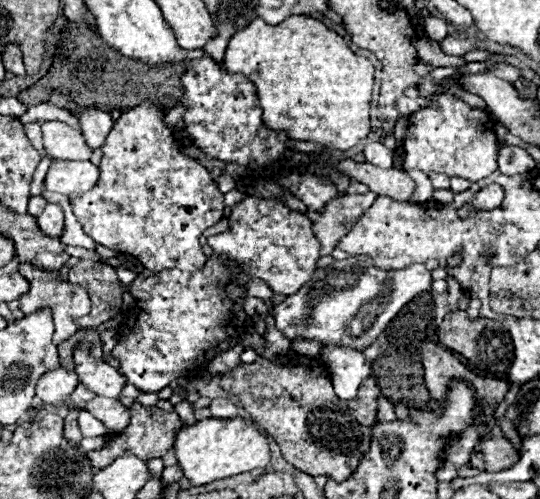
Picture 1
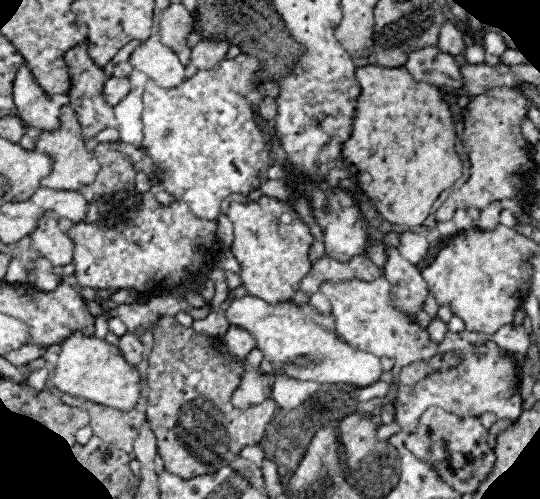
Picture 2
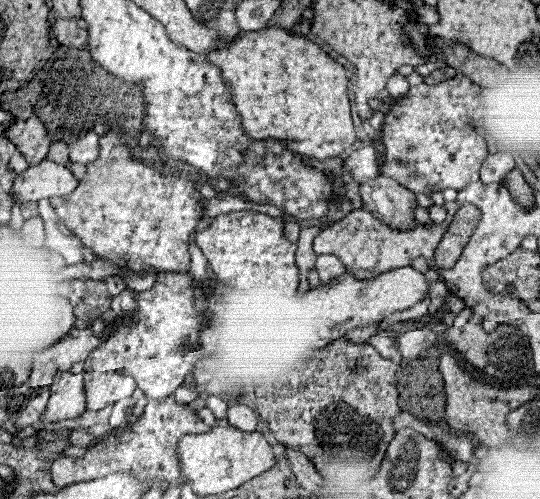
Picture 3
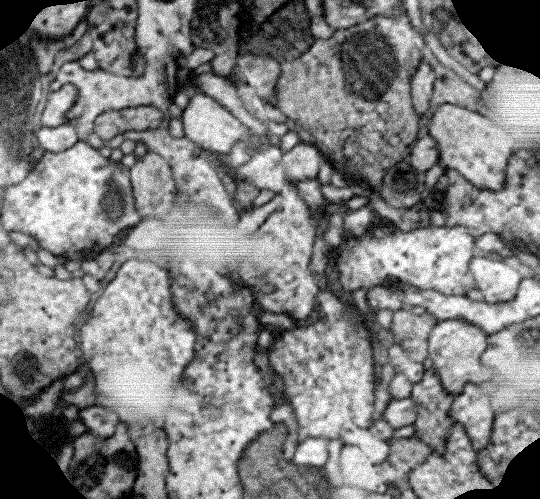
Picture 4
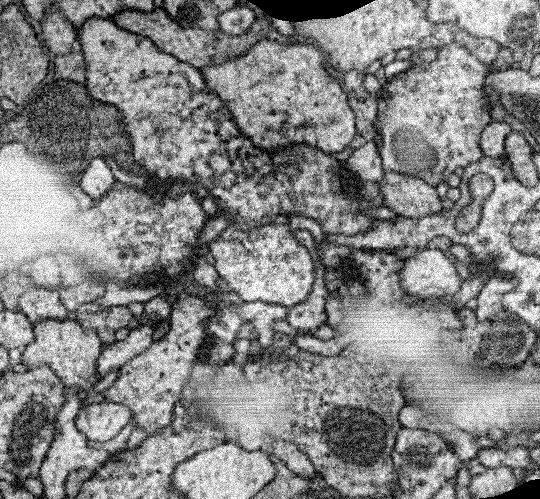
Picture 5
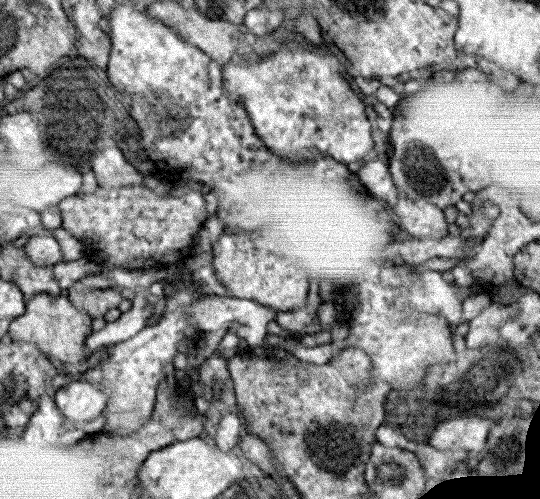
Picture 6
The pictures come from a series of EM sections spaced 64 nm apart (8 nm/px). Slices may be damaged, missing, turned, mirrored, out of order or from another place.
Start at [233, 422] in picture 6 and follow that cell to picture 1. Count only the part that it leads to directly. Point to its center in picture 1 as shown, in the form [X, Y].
[221, 408]

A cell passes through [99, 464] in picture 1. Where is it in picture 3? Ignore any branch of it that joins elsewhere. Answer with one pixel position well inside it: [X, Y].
[149, 448]

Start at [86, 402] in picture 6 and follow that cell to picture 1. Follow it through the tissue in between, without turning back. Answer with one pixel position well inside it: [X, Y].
[103, 378]

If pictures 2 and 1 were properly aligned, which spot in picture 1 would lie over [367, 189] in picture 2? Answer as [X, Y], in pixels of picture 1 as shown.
[306, 141]

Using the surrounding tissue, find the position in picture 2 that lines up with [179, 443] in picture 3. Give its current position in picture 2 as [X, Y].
[64, 333]

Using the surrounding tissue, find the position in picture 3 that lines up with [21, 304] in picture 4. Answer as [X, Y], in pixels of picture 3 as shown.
[391, 32]

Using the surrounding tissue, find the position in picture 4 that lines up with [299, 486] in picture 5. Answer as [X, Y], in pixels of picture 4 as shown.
[445, 80]

